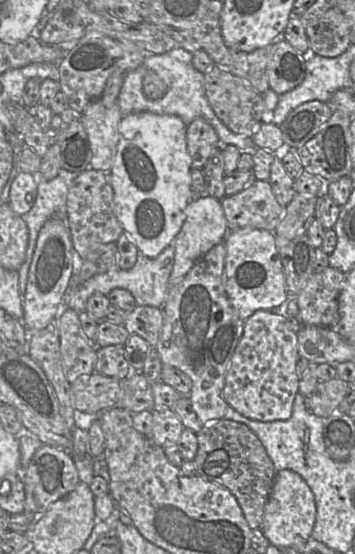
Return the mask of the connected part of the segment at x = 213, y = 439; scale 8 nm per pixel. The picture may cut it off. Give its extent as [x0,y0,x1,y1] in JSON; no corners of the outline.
[194,418,277,530]

